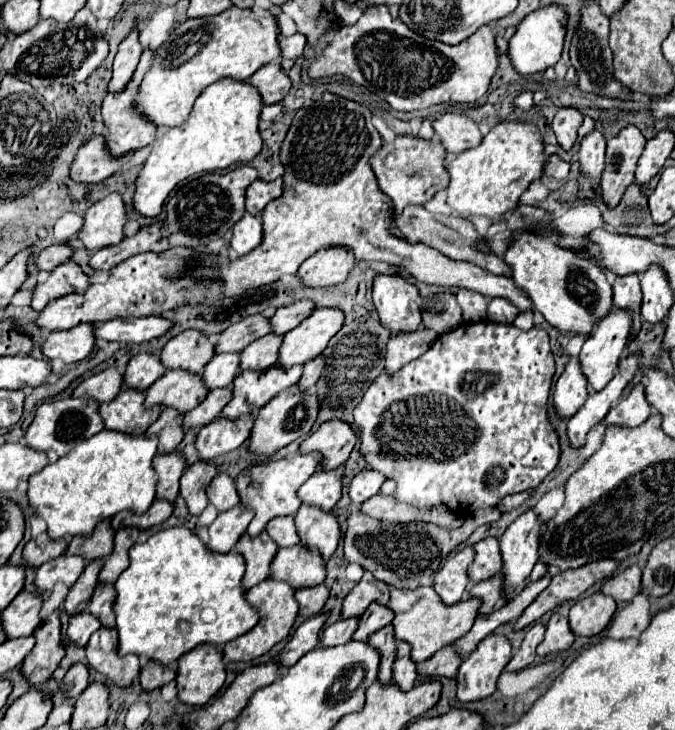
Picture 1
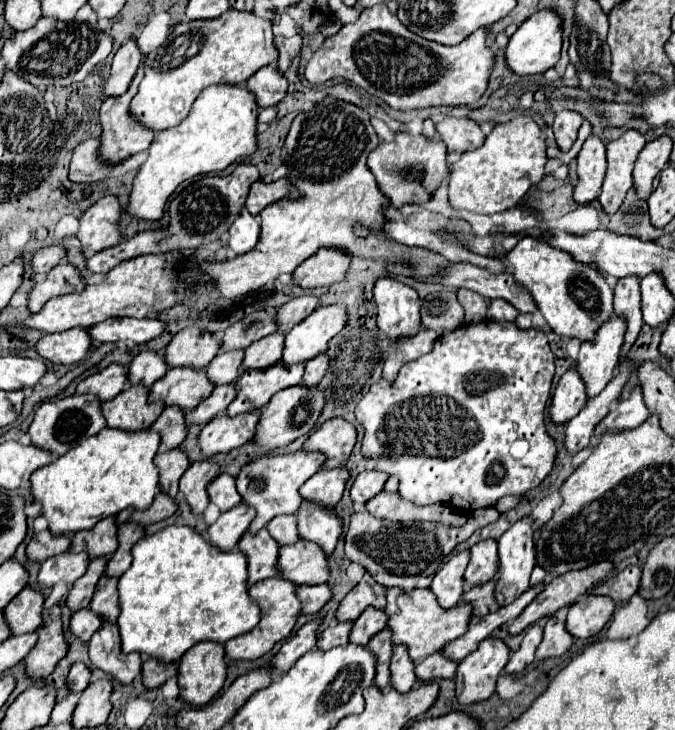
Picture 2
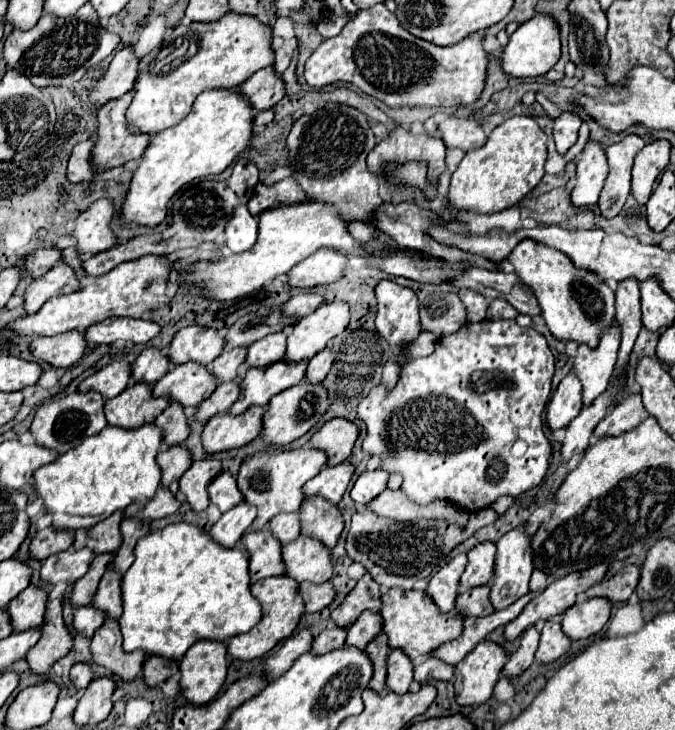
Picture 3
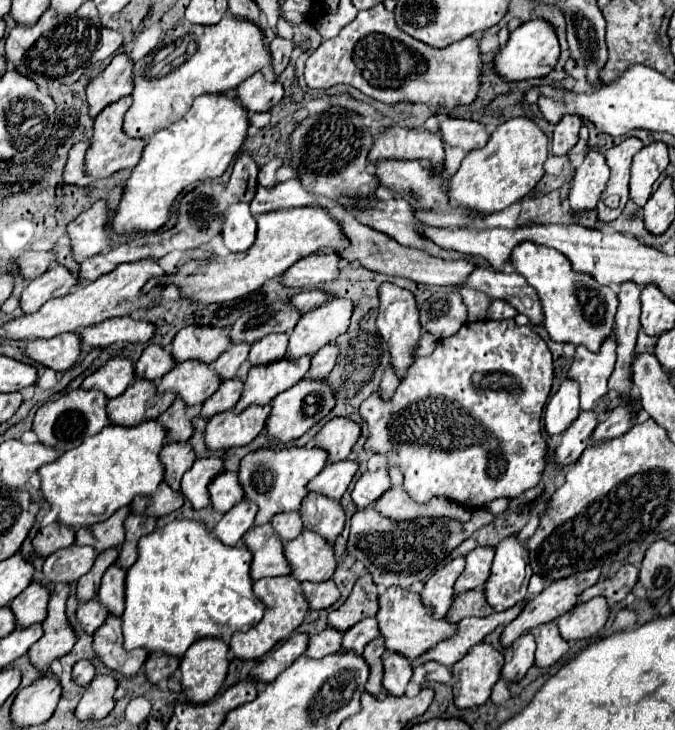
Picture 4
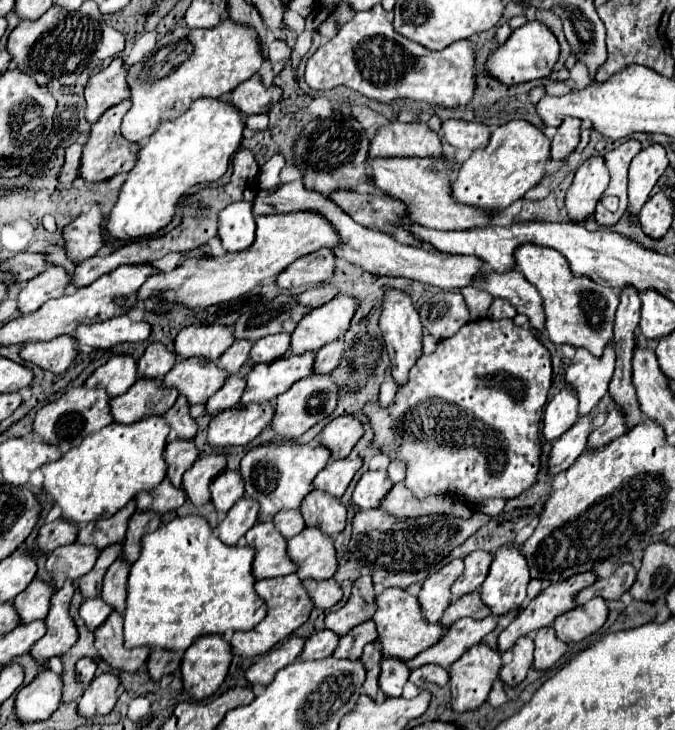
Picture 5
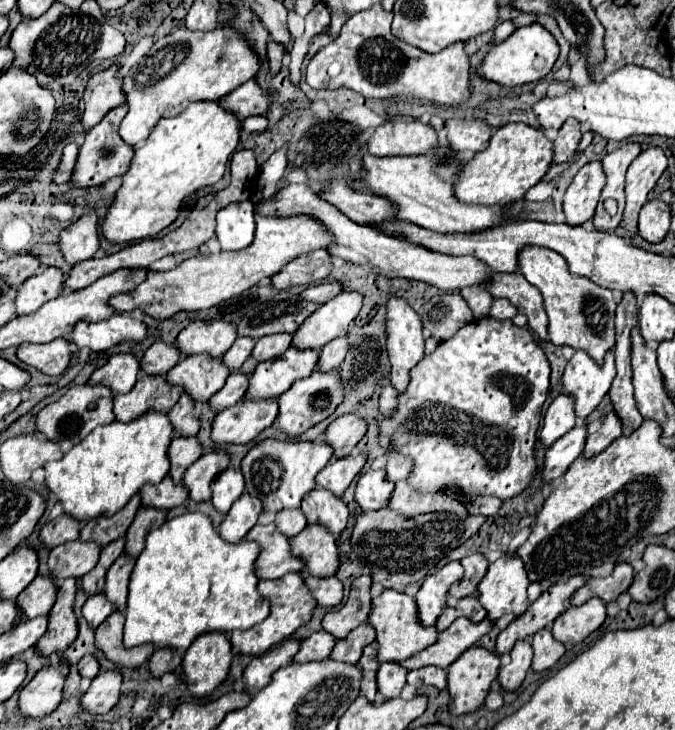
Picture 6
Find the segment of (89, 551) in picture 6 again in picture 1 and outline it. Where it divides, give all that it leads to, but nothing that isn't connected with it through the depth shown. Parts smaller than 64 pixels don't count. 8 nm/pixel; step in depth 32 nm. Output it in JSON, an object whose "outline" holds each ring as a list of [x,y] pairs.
{"outline":[[[62,554],[56,560],[48,560],[44,562],[38,572],[36,572],[36,586],[46,592],[52,590],[56,582],[64,582],[66,586],[72,586],[78,576],[84,572],[86,564],[82,556],[68,556]]]}

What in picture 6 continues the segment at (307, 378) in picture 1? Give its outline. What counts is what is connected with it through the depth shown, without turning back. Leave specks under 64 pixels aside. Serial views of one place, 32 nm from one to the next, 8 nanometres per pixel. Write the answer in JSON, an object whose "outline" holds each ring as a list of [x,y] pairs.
{"outline":[[[338,336],[332,342],[328,342],[322,350],[320,350],[320,360],[318,360],[318,368],[324,370],[334,370],[342,364],[344,356],[348,352],[348,338],[346,336]]]}

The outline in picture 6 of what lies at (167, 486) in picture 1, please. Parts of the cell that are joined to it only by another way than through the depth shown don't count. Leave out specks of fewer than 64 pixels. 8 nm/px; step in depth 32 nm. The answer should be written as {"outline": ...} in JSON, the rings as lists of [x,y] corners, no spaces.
{"outline":[[[174,436],[168,458],[170,458],[170,476],[180,482],[186,468],[202,456],[202,446],[196,436]]]}

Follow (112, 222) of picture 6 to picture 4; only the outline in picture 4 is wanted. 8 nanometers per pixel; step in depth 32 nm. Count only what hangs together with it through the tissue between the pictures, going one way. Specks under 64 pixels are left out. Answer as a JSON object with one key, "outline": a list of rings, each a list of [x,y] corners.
{"outline":[[[200,96],[192,108],[170,126],[148,138],[140,162],[126,180],[120,204],[112,212],[110,226],[116,234],[156,232],[172,214],[172,202],[196,180],[218,178],[242,150],[248,130],[248,112],[230,96]]]}

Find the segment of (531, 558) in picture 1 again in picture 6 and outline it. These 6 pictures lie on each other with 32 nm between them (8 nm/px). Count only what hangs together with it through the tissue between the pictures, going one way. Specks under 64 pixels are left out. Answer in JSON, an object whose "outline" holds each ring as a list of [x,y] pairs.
{"outline":[[[506,554],[488,568],[486,576],[478,584],[476,598],[488,612],[486,618],[496,624],[504,614],[520,618],[526,612],[526,588],[528,576],[524,564],[516,560],[516,554]]]}

